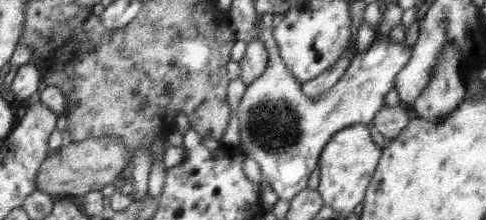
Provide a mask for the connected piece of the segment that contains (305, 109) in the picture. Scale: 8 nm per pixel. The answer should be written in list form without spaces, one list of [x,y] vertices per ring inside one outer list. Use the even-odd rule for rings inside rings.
[[[260,26],[259,39],[264,43],[268,53],[267,69],[252,81],[245,89],[239,105],[237,105],[237,119],[239,119],[240,147],[245,158],[259,163],[262,177],[266,177],[268,184],[279,199],[291,201],[300,191],[307,188],[309,176],[317,169],[323,149],[332,135],[340,129],[355,125],[370,125],[385,102],[385,95],[394,87],[395,76],[405,67],[411,57],[411,50],[404,43],[393,42],[387,35],[375,36],[373,44],[361,54],[355,53],[343,77],[325,93],[316,99],[308,98],[302,90],[298,79],[285,67],[278,52],[273,37],[273,27]]]

